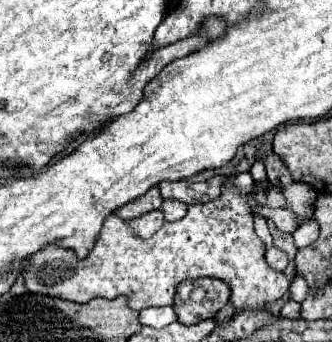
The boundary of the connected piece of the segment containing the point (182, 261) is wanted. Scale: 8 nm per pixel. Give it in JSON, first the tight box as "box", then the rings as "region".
{"box":[22,181,290,311],"region":[[[262,181],[256,185],[254,199],[240,195],[236,187],[228,187],[214,201],[190,205],[186,217],[182,217],[180,221],[172,221],[172,223],[166,221],[154,233],[152,239],[136,237],[136,233],[132,233],[132,225],[128,221],[112,215],[112,217],[108,217],[108,221],[104,221],[102,235],[96,239],[92,251],[84,259],[78,259],[76,253],[72,253],[72,249],[60,249],[58,245],[46,245],[44,249],[40,249],[32,257],[28,257],[28,261],[24,261],[24,271],[22,271],[24,283],[30,293],[60,297],[60,299],[74,301],[74,303],[88,303],[94,297],[114,299],[118,295],[126,295],[132,303],[132,309],[142,311],[146,307],[172,305],[174,291],[176,291],[178,283],[182,283],[184,279],[216,277],[230,285],[230,289],[232,289],[230,301],[234,307],[264,309],[266,303],[280,299],[288,291],[290,283],[284,277],[284,273],[270,269],[268,263],[264,261],[264,243],[256,237],[254,225],[252,225],[252,217],[254,217],[254,213],[250,209],[252,203],[260,203],[260,205],[268,205],[268,207],[284,207],[286,205],[280,189],[268,181]]]}

